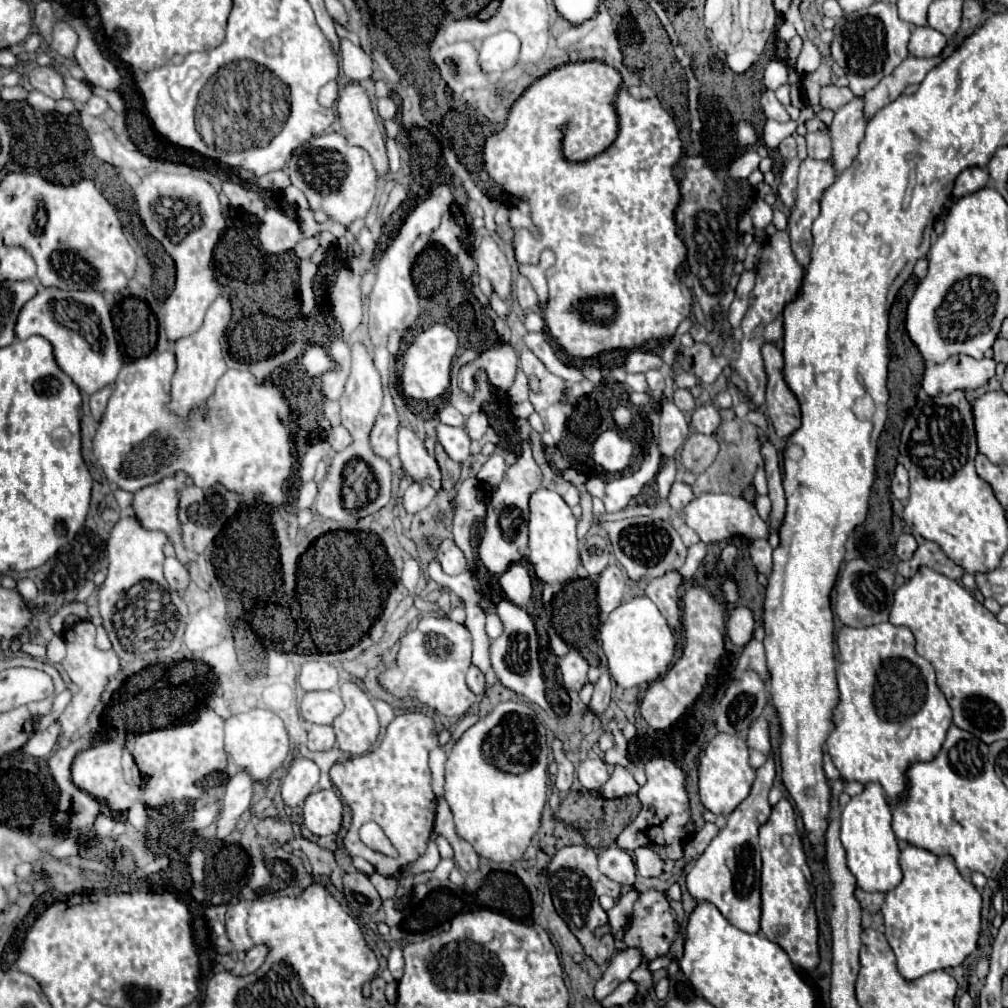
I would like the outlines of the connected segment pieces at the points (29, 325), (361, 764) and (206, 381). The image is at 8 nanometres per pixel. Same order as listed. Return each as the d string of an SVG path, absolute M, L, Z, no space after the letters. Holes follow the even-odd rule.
M39 285L39 293L35 295L35 299L25 303L23 311L19 313L15 333L19 339L29 339L31 335L49 339L53 343L59 367L87 395L113 385L123 365L109 307L105 305L103 295L99 295L97 291L59 291L55 287ZM85 335L93 335L93 345L85 339Z
M403 713L387 727L385 739L377 749L367 755L351 757L345 763L337 763L331 769L333 785L341 791L345 803L353 811L353 823L345 837L345 847L351 857L359 855L367 859L385 877L397 875L403 865L415 861L427 849L437 807L437 799L431 789L431 769L427 757L437 745L439 741L435 735L435 723L429 715ZM367 821L375 821L391 839L393 847L399 851L397 859L377 853L361 843L359 829Z
M219 295L207 309L203 325L193 335L175 341L177 371L171 383L171 403L169 403L169 409L175 415L187 417L191 409L203 405L213 395L217 379L227 371L221 351L221 339L225 337L225 329L229 327L229 323L231 323L231 301L225 295Z

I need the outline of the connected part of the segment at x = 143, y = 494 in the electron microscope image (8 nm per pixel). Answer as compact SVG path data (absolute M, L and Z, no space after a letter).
M183 473L165 479L159 485L145 487L135 493L133 511L143 519L147 529L159 529L169 535L181 563L189 563L187 549L181 545L179 519L177 519L177 489L185 481Z

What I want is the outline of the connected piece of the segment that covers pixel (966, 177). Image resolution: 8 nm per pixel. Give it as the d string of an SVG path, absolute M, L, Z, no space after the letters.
M971 167L971 169L965 169L957 181L955 181L955 189L953 189L953 195L959 199L963 195L969 195L969 193L975 193L979 189L983 189L985 185L989 185L989 175L985 169L979 169L979 167Z

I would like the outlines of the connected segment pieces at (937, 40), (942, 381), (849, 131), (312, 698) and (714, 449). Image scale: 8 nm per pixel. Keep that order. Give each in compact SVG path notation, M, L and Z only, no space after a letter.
M915 27L909 41L909 55L913 57L935 57L947 45L945 35L931 27Z
M955 355L943 365L927 363L923 375L923 391L931 397L949 395L955 389L979 389L995 375L993 359L971 359L967 355Z
M853 97L847 105L835 111L835 119L829 127L833 139L833 163L837 171L851 165L857 145L863 141L867 119L863 115L863 97Z
M313 691L305 693L301 701L301 715L309 723L331 725L337 715L343 711L343 701L337 691Z
M693 433L687 437L679 463L683 469L699 475L703 473L717 457L719 453L719 443L713 435L703 435L703 433Z

